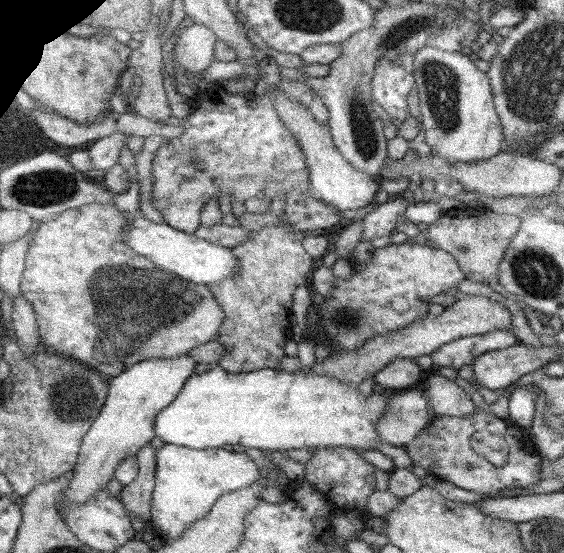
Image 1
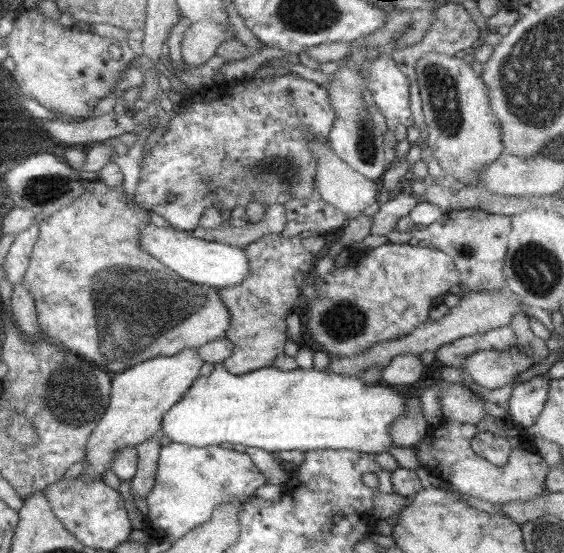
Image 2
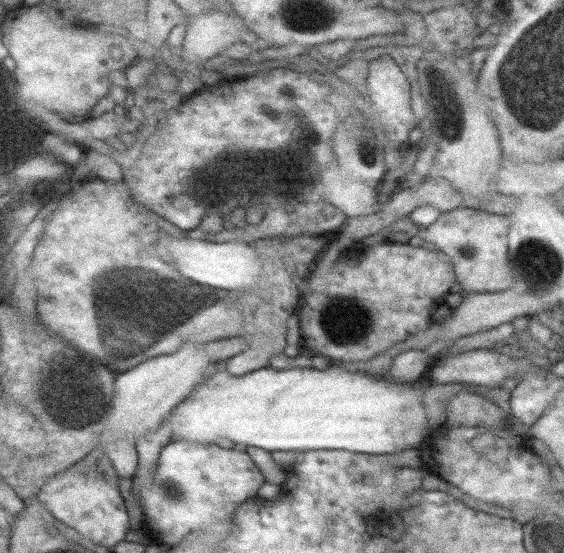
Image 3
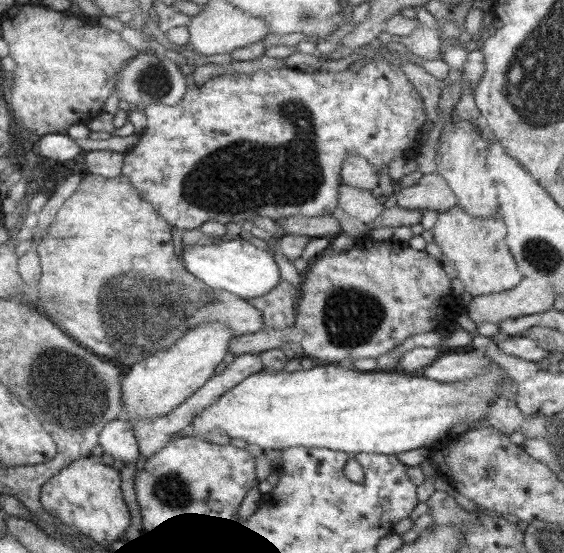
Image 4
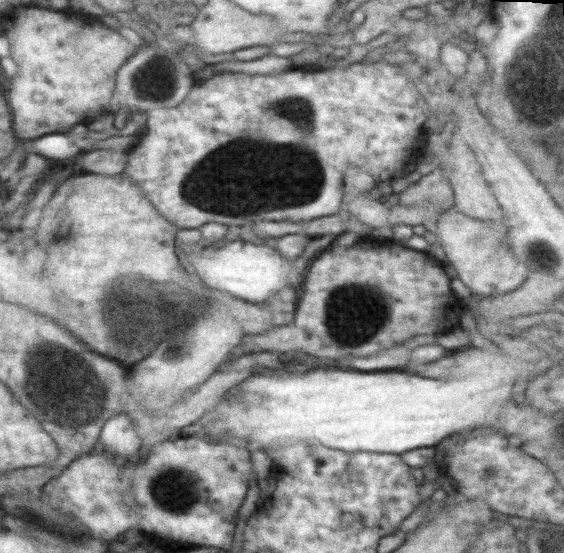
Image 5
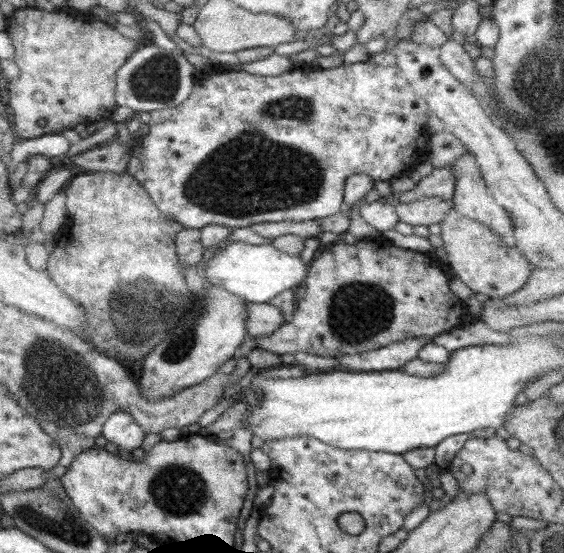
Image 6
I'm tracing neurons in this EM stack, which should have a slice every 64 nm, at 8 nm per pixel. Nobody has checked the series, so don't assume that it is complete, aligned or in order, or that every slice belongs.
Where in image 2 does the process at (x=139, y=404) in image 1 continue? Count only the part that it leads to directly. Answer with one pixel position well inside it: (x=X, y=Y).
(x=140, y=398)

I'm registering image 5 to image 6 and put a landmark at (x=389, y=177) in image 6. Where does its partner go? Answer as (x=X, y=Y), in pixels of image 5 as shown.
(x=389, y=177)

